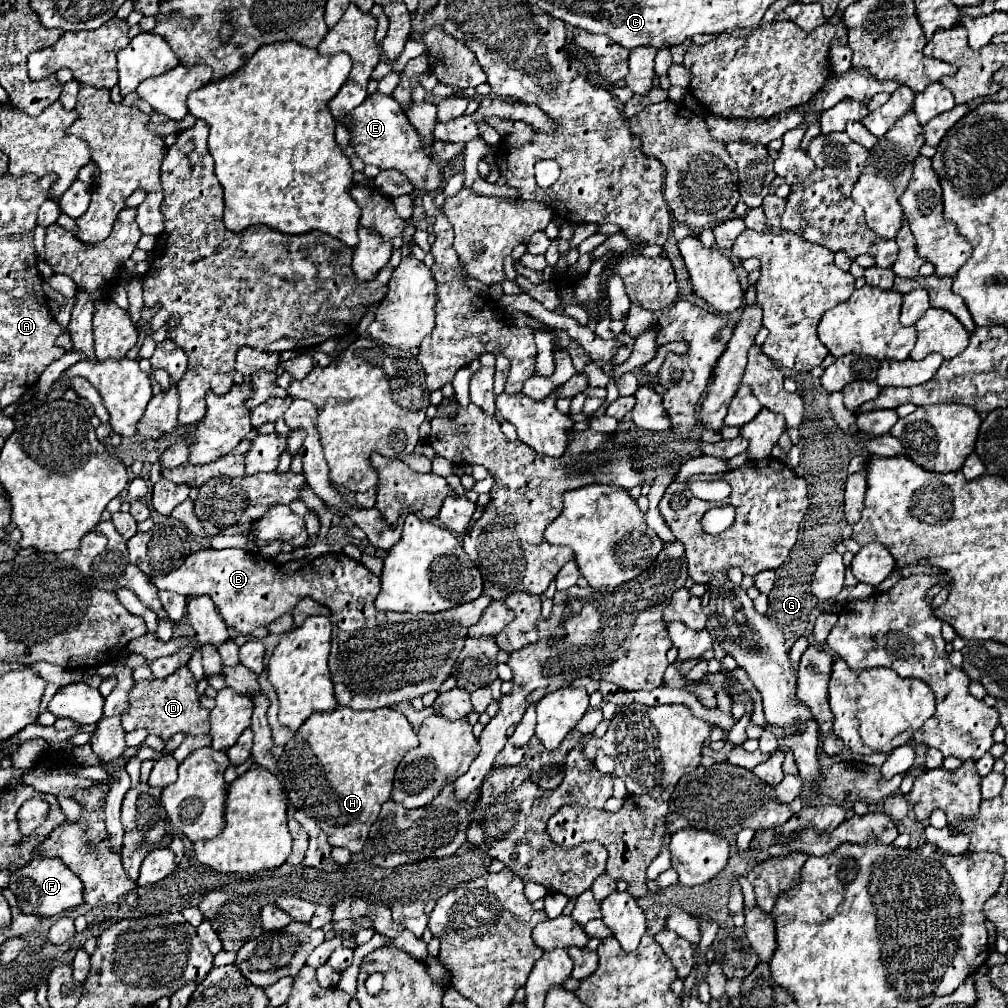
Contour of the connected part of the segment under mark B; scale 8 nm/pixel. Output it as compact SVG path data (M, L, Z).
M228 548L228 550L200 550L190 554L184 564L168 574L152 576L152 584L160 590L174 590L182 596L210 596L216 604L220 616L224 622L234 628L234 634L248 636L256 626L268 626L272 620L280 618L282 614L292 612L296 602L304 596L310 596L312 600L324 604L330 608L330 620L336 628L336 638L330 652L330 674L334 682L336 700L340 706L348 706L352 710L376 710L384 706L394 706L404 700L412 700L416 696L422 696L430 690L438 690L440 684L450 676L452 666L458 660L460 650L464 648L468 626L472 626L480 612L490 604L488 596L478 596L476 600L444 610L444 612L422 612L422 614L410 614L410 612L380 612L374 608L376 592L380 590L380 578L370 572L364 564L348 558L346 554L322 554L302 566L292 576L284 574L282 566L276 566L276 558L266 558L262 554L250 554L240 548Z

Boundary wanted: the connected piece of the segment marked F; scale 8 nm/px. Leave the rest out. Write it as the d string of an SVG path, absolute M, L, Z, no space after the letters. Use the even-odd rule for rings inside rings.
M34 858L24 868L12 870L8 890L12 890L12 894L16 896L18 908L24 914L54 916L54 914L60 914L60 912L84 902L80 878L74 876L74 872L68 870L60 858Z

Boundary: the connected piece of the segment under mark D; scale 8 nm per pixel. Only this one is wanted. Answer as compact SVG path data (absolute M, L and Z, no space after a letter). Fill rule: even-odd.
M182 666L172 676L166 676L162 680L140 680L134 682L130 694L130 708L120 716L124 732L132 730L148 730L148 734L160 736L164 742L168 742L176 732L184 732L190 736L202 736L208 734L208 710L202 710L198 706L198 692L192 672Z

